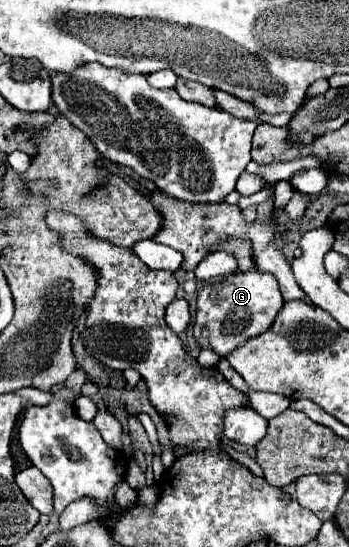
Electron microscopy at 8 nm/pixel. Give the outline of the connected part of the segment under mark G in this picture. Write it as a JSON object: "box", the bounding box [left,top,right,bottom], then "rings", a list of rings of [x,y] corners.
{"box":[193,269,283,357],"rings":[[[257,269],[239,275],[233,273],[221,281],[207,285],[197,295],[199,297],[193,335],[201,347],[213,349],[219,357],[225,357],[227,351],[233,351],[239,343],[245,343],[249,337],[255,337],[271,327],[277,311],[283,307],[277,279]]]}

